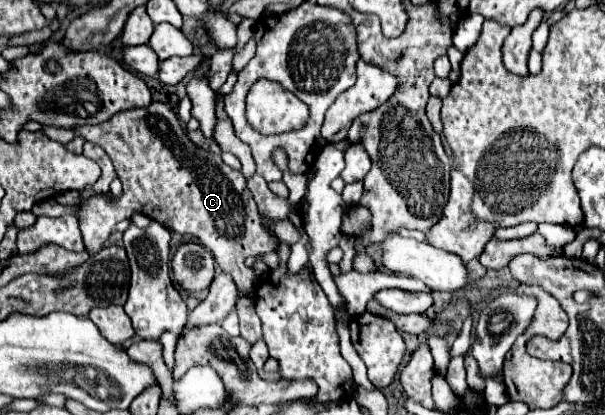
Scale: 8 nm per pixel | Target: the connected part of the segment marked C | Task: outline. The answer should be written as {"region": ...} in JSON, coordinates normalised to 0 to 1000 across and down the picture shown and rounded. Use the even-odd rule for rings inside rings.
{"region":[[[248,248],[235,263],[192,272],[192,282],[182,282],[165,301],[129,306],[129,320],[172,354],[202,436],[198,475],[179,480],[175,470],[165,470],[132,494],[129,533],[149,614],[169,600],[169,586],[182,571],[182,557],[195,533],[235,513],[298,566],[324,571],[350,605],[367,653],[387,667],[397,706],[420,692],[423,658],[403,639],[403,624],[446,610],[456,576],[433,547],[403,422],[377,402],[364,373],[324,354],[311,335],[294,277],[274,248]]]}

